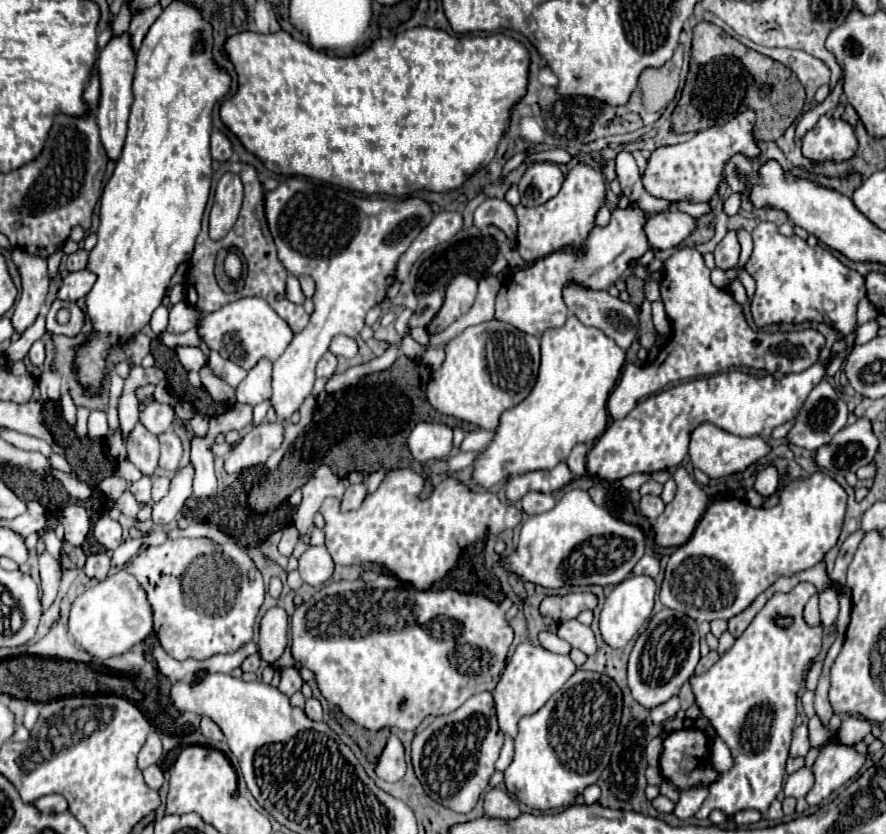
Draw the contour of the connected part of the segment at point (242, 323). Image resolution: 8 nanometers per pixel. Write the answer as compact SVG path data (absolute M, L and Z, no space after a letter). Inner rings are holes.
M245 297L235 303L221 307L201 319L199 335L205 339L209 349L219 351L221 357L227 357L241 365L243 369L253 369L259 359L267 357L271 363L281 357L285 347L289 345L293 331L291 327L271 309L267 301L261 297Z

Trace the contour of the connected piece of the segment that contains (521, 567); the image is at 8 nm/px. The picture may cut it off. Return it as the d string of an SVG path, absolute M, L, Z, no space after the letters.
M573 489L567 491L559 503L541 515L529 517L519 535L517 549L507 557L509 571L515 571L523 581L531 581L543 585L547 589L557 589L559 585L617 585L627 579L637 565L637 561L645 555L645 533L635 523L625 523L623 519L613 517L605 507L593 503L587 491Z

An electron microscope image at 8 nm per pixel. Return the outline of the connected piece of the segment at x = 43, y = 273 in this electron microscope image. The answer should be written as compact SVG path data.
M13 249L13 261L19 267L23 293L11 317L13 327L17 333L23 333L33 321L37 319L41 305L45 303L47 289L49 289L49 275L47 275L47 261L43 257L31 257L19 249Z

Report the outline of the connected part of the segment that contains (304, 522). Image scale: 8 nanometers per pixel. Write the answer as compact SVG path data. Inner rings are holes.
M319 467L317 471L313 471L311 479L301 487L303 489L303 501L301 505L295 509L295 527L301 533L307 533L313 529L313 515L319 511L321 503L327 497L343 497L343 483L337 475L331 473L329 467Z

